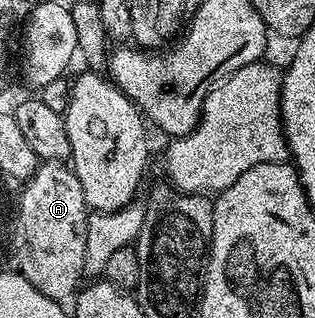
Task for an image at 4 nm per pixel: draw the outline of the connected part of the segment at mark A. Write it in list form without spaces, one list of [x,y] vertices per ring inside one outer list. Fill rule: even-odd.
[[[44,162],[37,167],[36,173],[23,185],[24,192],[18,198],[23,206],[23,229],[21,236],[21,254],[24,271],[21,276],[42,290],[46,298],[68,302],[75,297],[84,276],[84,239],[90,219],[90,209],[82,194],[82,182],[78,182],[75,172],[64,162]]]

